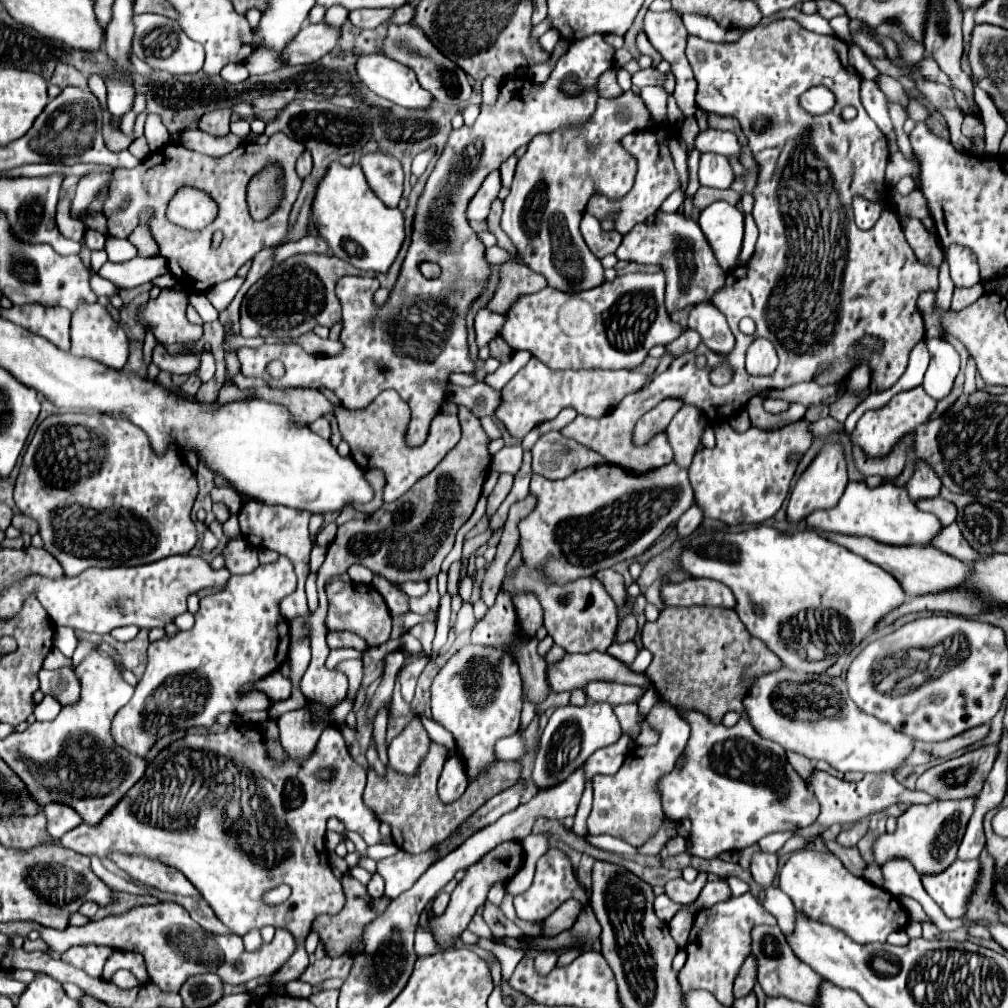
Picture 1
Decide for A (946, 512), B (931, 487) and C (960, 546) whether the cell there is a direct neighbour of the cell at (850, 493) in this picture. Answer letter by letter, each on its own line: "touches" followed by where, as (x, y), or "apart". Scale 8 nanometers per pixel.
A: touches (929, 512)
B: touches (908, 495)
C: touches (936, 535)

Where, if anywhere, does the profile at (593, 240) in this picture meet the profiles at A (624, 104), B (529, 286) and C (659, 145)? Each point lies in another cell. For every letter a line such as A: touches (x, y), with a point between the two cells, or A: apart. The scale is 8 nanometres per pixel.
A: touches (585, 240)
B: apart
C: touches (593, 215)

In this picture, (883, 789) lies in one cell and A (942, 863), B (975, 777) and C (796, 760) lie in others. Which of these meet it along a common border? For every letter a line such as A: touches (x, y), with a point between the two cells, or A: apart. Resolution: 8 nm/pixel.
A: touches (923, 803)
B: touches (926, 793)
C: touches (811, 774)

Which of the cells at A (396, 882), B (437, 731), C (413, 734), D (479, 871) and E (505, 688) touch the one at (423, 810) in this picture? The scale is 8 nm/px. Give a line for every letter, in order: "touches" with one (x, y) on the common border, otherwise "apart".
A: touches (416, 853)
B: touches (442, 746)
C: touches (417, 770)
D: apart
E: touches (483, 771)

